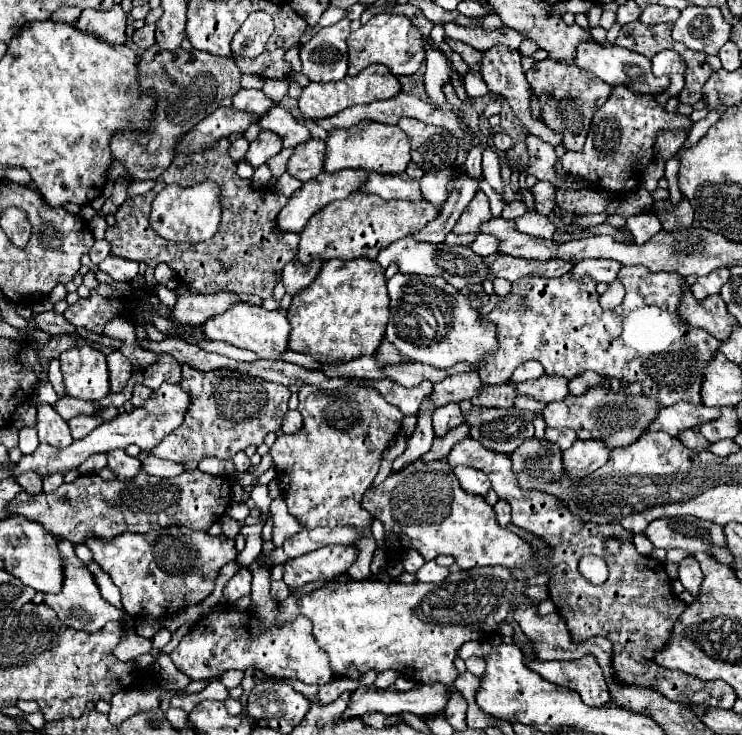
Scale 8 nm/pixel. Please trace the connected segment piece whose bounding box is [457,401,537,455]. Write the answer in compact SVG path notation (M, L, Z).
M457 403L461 411L467 415L467 423L473 425L471 437L477 439L485 449L495 453L511 455L525 439L533 437L533 419L537 417L535 411L523 411L517 407L509 409L477 409L477 415L469 415L473 405Z

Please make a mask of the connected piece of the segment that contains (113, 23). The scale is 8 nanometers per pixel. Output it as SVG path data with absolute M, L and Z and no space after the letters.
M115 5L111 11L85 9L75 27L79 31L97 35L101 41L107 41L109 45L123 45L127 41L125 21L127 21L125 11L121 9L121 5Z

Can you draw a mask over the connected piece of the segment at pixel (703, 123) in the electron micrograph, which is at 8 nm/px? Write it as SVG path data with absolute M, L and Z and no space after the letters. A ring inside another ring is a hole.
M711 109L709 111L709 115L705 117L705 119L701 119L701 121L697 121L697 123L693 123L693 127L691 127L691 131L689 131L689 139L685 141L685 145L683 147L689 147L689 145L695 145L695 141L699 141L705 133L707 133L707 129L717 121L721 117L721 113L719 111L715 111L715 109Z

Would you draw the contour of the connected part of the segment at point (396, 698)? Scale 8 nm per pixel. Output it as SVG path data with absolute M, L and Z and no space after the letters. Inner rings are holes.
M419 683L415 691L401 693L395 687L389 689L375 689L375 687L359 687L351 693L349 707L343 711L339 719L355 719L365 713L381 711L387 715L393 713L415 713L425 715L431 711L439 711L439 707L445 709L447 705L447 691L441 687L427 687Z

